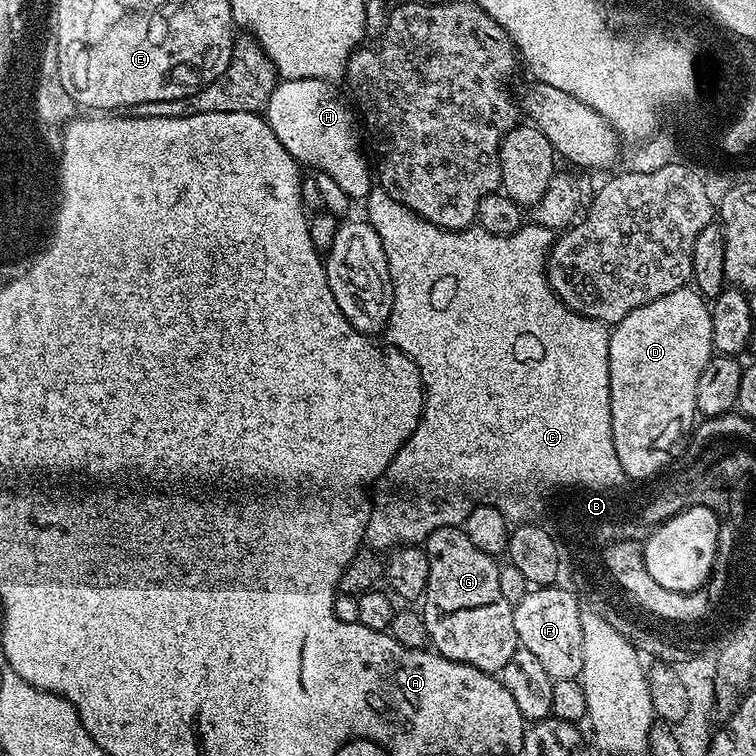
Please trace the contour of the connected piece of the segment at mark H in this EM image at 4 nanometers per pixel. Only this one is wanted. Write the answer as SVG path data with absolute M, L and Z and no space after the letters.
M283 79L268 97L264 117L282 146L303 167L326 173L349 199L367 199L374 188L374 156L380 148L359 97L322 79Z

